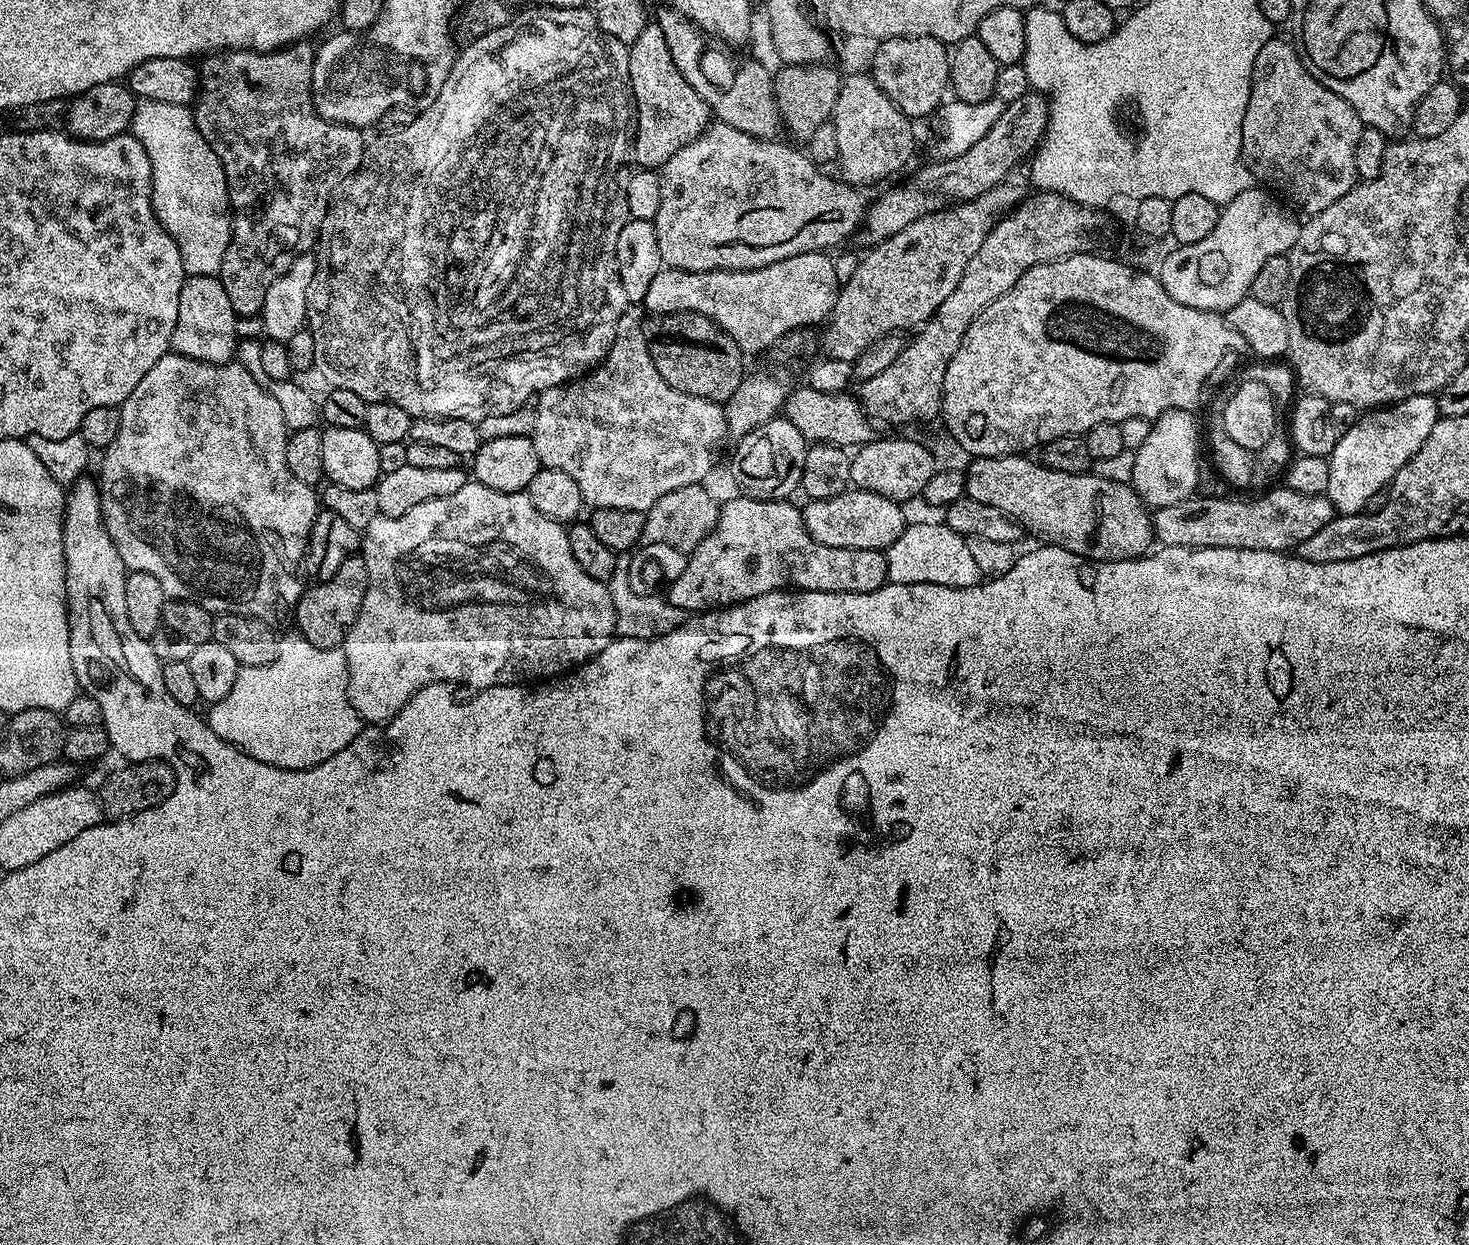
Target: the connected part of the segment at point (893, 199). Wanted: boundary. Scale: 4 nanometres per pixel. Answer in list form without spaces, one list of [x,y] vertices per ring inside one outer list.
[[[1030,90],[1022,94],[1022,98],[1014,98],[1014,102],[1005,104],[998,122],[994,122],[994,126],[990,126],[986,135],[974,142],[966,154],[937,159],[937,164],[918,169],[905,184],[882,193],[873,204],[871,201],[854,240],[863,246],[875,246],[898,234],[898,230],[906,230],[910,222],[918,222],[918,218],[926,214],[943,212],[961,202],[979,201],[991,188],[998,186],[1012,168],[1023,165],[1040,147],[1048,128],[1048,102],[1043,92]]]

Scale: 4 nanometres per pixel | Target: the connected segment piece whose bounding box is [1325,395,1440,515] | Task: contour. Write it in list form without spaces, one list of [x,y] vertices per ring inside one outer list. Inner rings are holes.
[[[1414,395],[1361,415],[1354,426],[1339,435],[1328,459],[1330,479],[1325,495],[1333,509],[1339,515],[1359,515],[1367,499],[1387,487],[1398,470],[1418,452],[1439,417],[1433,395]]]

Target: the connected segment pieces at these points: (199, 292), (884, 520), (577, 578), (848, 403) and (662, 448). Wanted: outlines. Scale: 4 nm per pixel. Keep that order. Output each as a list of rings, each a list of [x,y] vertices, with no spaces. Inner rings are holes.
[[[188,276],[178,298],[178,320],[172,334],[172,348],[182,356],[189,356],[211,364],[227,364],[235,357],[236,311],[226,298],[226,290],[216,276]]]
[[[847,490],[827,500],[809,499],[806,504],[808,505],[803,505],[802,508],[804,525],[810,538],[822,542],[822,546],[886,550],[906,527],[904,512],[900,509],[903,507],[897,501],[886,498],[882,494]]]
[[[470,482],[454,494],[446,494],[446,498],[418,502],[418,506],[406,510],[406,514],[401,516],[378,515],[374,518],[374,522],[370,522],[370,526],[362,529],[362,555],[366,562],[368,589],[366,598],[362,598],[358,618],[344,636],[342,647],[348,667],[350,706],[354,706],[361,721],[372,726],[383,724],[390,717],[399,714],[402,706],[410,702],[415,692],[431,684],[438,682],[446,682],[453,686],[469,684],[469,689],[479,690],[503,684],[527,685],[529,682],[543,682],[567,673],[583,664],[585,660],[597,656],[602,650],[606,650],[608,643],[617,635],[616,611],[607,583],[590,578],[590,574],[586,574],[586,570],[578,566],[578,561],[570,551],[568,528],[546,518],[546,514],[542,514],[538,506],[530,502],[527,491],[499,492]]]
[[[807,386],[793,387],[784,399],[783,419],[790,421],[805,440],[817,444],[834,444],[843,450],[869,444],[874,439],[873,421],[866,415],[859,399],[847,391],[823,392]],[[852,444],[852,445],[851,445]]]
[[[625,314],[622,318],[618,318],[614,342],[610,346],[607,356],[595,368],[577,379],[556,384],[553,388],[539,393],[535,406],[536,417],[530,435],[541,465],[545,468],[562,470],[562,474],[570,474],[570,478],[574,478],[574,482],[578,482],[578,490],[582,490],[582,498],[589,509],[617,508],[618,510],[647,512],[650,506],[654,506],[654,502],[658,502],[658,498],[662,498],[662,494],[670,494],[670,490],[678,490],[682,486],[701,483],[706,478],[706,474],[710,473],[711,468],[718,464],[716,455],[719,454],[720,447],[723,446],[724,440],[726,441],[728,436],[728,423],[724,417],[724,410],[717,401],[682,394],[682,390],[674,390],[664,381],[662,374],[658,374],[658,370],[654,366],[654,358],[650,358],[644,324],[642,320],[632,314]]]

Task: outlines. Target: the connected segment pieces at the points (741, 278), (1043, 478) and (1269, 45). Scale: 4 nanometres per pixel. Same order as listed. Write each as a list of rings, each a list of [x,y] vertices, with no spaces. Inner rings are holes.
[[[827,251],[823,252],[803,252],[802,254],[794,254],[794,258],[782,258],[782,262],[774,262],[770,266],[762,266],[758,270],[742,270],[735,272],[734,270],[710,270],[709,272],[691,272],[690,270],[678,270],[677,268],[661,267],[658,274],[654,274],[654,282],[650,282],[650,290],[646,290],[646,298],[644,299],[643,311],[648,311],[652,316],[665,316],[666,314],[674,314],[675,312],[697,312],[703,316],[709,316],[726,334],[730,336],[738,344],[744,354],[750,352],[764,352],[767,348],[772,348],[776,343],[783,341],[791,332],[798,332],[808,329],[810,324],[823,325],[831,316],[836,299],[840,293],[842,283],[834,274],[834,260]]]
[[[1028,454],[1018,456],[977,456],[964,472],[964,491],[974,502],[986,502],[1017,520],[1025,533],[1033,532],[1037,541],[1070,550],[1087,560],[1136,560],[1153,547],[1152,516],[1147,504],[1131,484],[1114,482],[1088,472],[1062,474],[1045,468]]]
[[[1273,38],[1264,43],[1262,50],[1258,50],[1258,58],[1254,58],[1250,102],[1246,106],[1246,118],[1242,118],[1242,156],[1244,165],[1250,170],[1253,181],[1264,186],[1271,186],[1273,189],[1281,188],[1304,211],[1304,214],[1317,216],[1322,210],[1326,210],[1326,206],[1334,206],[1334,202],[1338,202],[1338,198],[1342,198],[1342,194],[1346,194],[1358,182],[1356,167],[1354,166],[1354,152],[1358,146],[1361,127],[1360,119],[1355,110],[1341,96],[1334,94],[1334,90],[1322,86],[1322,82],[1318,82],[1318,78],[1314,78],[1314,74],[1310,74],[1310,70],[1306,70],[1299,52],[1296,51],[1295,43],[1288,41],[1287,44],[1284,40]]]

